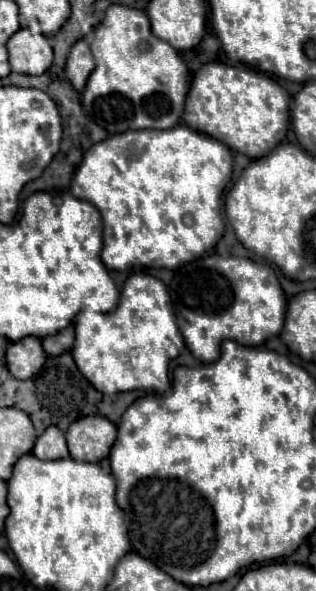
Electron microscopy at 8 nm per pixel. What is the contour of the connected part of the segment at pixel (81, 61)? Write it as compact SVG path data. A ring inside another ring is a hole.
M78 40L70 48L70 54L66 58L66 68L64 70L66 70L68 80L80 92L84 88L90 72L94 70L94 60L92 60L92 54L90 54L90 48L88 48L86 40Z

